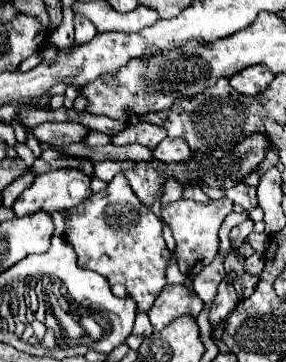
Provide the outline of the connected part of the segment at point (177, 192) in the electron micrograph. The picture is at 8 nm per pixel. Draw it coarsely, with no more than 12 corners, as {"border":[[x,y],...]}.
{"border":[[173,179],[163,187],[161,205],[181,199],[181,181]]}

